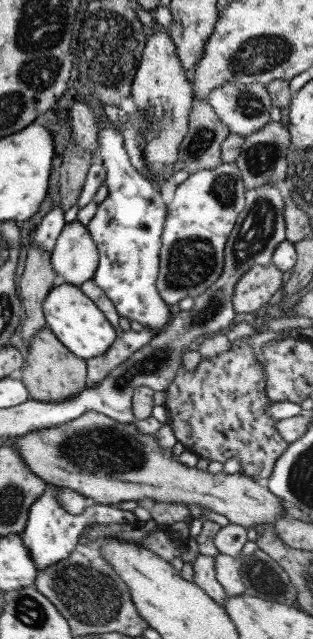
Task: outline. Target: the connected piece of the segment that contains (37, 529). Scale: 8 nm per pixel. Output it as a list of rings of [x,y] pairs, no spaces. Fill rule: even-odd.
[[[48,484],[44,493],[30,508],[28,521],[23,532],[20,534],[23,544],[26,546],[30,557],[33,559],[36,569],[42,570],[66,559],[74,551],[74,544],[81,538],[81,533],[93,525],[93,523],[134,523],[138,522],[132,511],[122,511],[114,506],[95,504],[92,507],[86,507],[84,513],[80,515],[71,515],[62,508],[60,504],[59,493],[64,487],[57,487]]]

